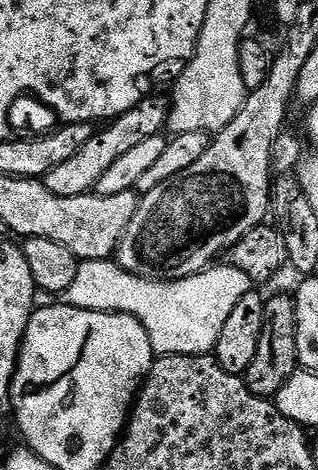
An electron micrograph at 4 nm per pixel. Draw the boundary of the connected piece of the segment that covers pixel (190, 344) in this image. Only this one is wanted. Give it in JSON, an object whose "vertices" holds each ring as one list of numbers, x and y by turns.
{"vertices":[[108,259,82,262,77,279,73,279,73,284,62,293,61,301,85,311,128,313,143,324,156,354,180,353,194,357,214,350,221,327,225,327,225,319,229,319,233,307,237,307,252,289,253,283,245,271,226,263,208,267,202,273,180,281,157,281,138,277]]}

